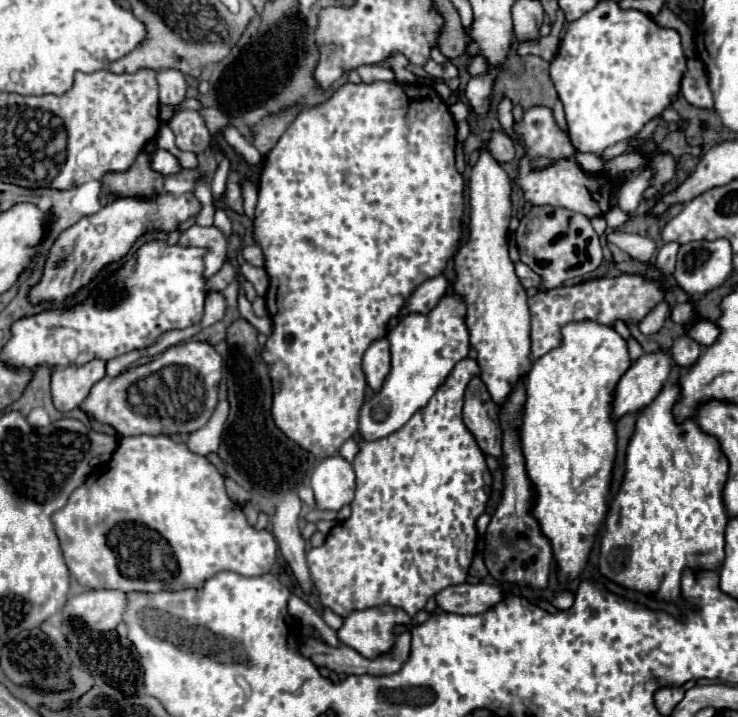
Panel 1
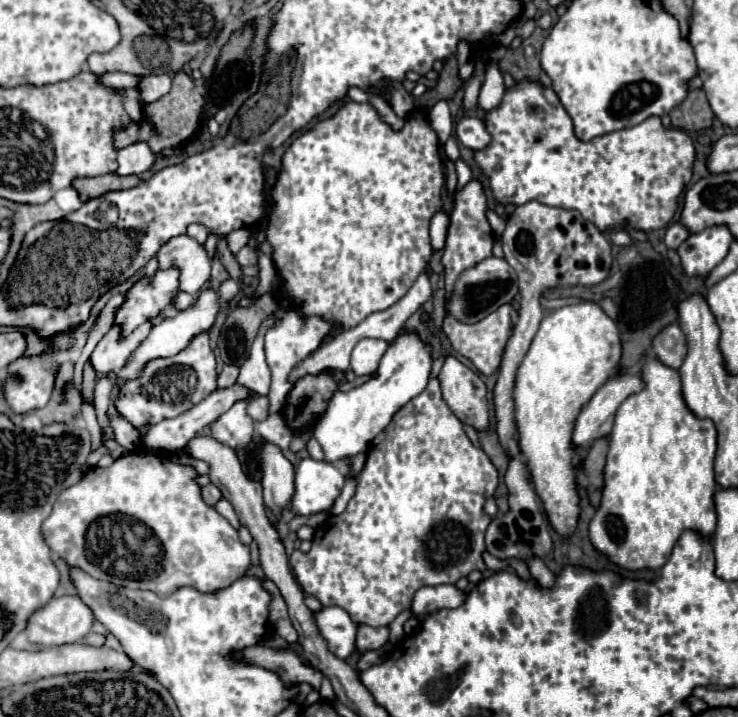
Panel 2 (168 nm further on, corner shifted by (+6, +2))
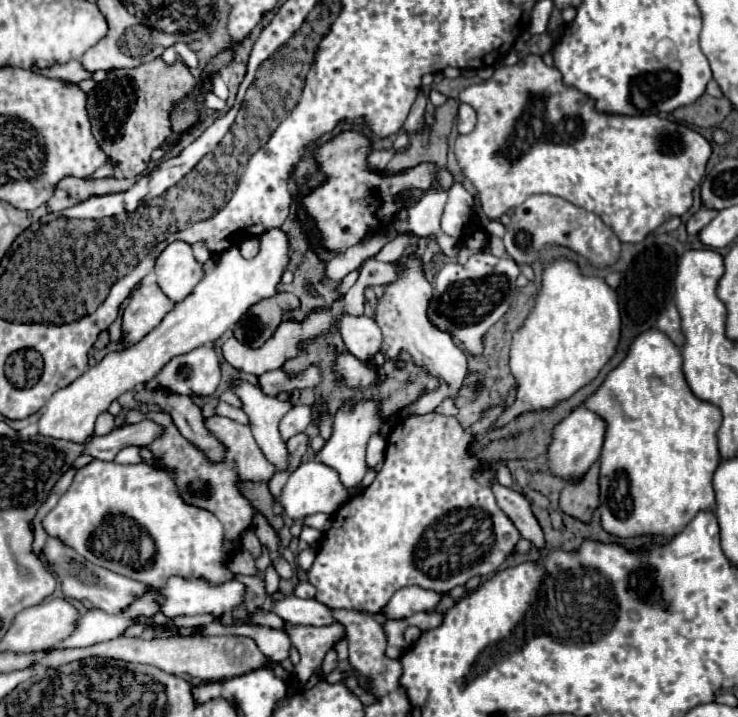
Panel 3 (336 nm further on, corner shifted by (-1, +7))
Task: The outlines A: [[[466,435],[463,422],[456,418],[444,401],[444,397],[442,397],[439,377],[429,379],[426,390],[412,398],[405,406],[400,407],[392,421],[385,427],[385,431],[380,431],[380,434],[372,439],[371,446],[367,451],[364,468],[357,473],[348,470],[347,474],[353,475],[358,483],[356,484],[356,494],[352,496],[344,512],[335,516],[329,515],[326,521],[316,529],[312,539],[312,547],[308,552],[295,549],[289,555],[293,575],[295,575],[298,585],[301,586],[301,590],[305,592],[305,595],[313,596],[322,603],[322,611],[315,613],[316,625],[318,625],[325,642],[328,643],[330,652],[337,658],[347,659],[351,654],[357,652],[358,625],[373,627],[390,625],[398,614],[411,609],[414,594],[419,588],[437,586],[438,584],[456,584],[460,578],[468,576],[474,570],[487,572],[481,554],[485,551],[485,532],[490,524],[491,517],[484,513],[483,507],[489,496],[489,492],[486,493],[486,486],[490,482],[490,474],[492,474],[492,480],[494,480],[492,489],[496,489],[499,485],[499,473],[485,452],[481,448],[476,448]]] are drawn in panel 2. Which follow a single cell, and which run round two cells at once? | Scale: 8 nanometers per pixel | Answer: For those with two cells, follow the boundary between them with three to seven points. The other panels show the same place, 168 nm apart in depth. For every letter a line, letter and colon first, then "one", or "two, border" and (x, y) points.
A: two, border (323, 607), (337, 605), (353, 621), (359, 624)

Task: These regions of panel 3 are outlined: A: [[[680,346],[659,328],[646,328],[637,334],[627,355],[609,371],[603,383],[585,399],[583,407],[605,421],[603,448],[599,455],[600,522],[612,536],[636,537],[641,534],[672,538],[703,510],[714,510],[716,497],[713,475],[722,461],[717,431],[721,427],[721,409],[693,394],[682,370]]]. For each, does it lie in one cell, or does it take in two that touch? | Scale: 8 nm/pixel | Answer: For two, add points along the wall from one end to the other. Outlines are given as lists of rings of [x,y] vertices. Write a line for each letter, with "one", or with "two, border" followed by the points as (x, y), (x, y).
A: one

